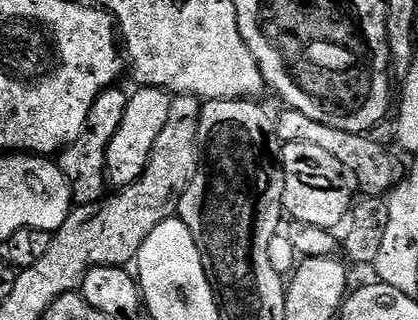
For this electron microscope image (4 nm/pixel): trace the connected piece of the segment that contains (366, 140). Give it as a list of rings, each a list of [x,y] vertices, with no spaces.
[[[294,108],[282,113],[277,120],[277,136],[281,144],[311,142],[311,146],[319,146],[320,149],[327,150],[331,158],[337,158],[339,162],[343,162],[343,166],[347,166],[347,170],[351,170],[351,174],[357,180],[358,189],[370,197],[380,197],[393,188],[395,177],[393,178],[393,168],[389,165],[389,156],[385,153],[383,145],[376,144],[372,140],[372,135],[335,130],[335,126],[323,126],[323,122],[314,122],[312,118],[307,118],[307,114],[299,114],[299,110]]]

